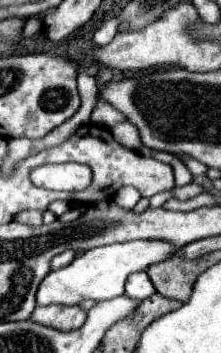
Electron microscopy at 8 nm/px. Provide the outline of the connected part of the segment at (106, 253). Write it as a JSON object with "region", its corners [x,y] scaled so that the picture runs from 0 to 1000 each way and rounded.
{"region":[[[570,683],[480,700],[425,700],[407,711],[353,717],[335,739],[262,768],[226,768],[172,813],[163,858],[172,864],[353,864],[380,847],[471,853],[516,847],[561,830],[561,796],[588,773],[652,768],[697,745],[751,739],[796,717],[796,694],[769,683]]]}

